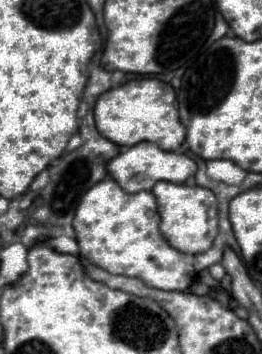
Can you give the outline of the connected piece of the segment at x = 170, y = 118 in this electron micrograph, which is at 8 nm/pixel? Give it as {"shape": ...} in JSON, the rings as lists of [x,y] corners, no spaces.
{"shape":[[[154,77],[134,79],[102,93],[94,105],[94,121],[98,133],[116,145],[132,147],[140,141],[150,141],[160,145],[164,151],[176,151],[186,137],[186,129],[178,117],[178,101],[172,85]]]}

